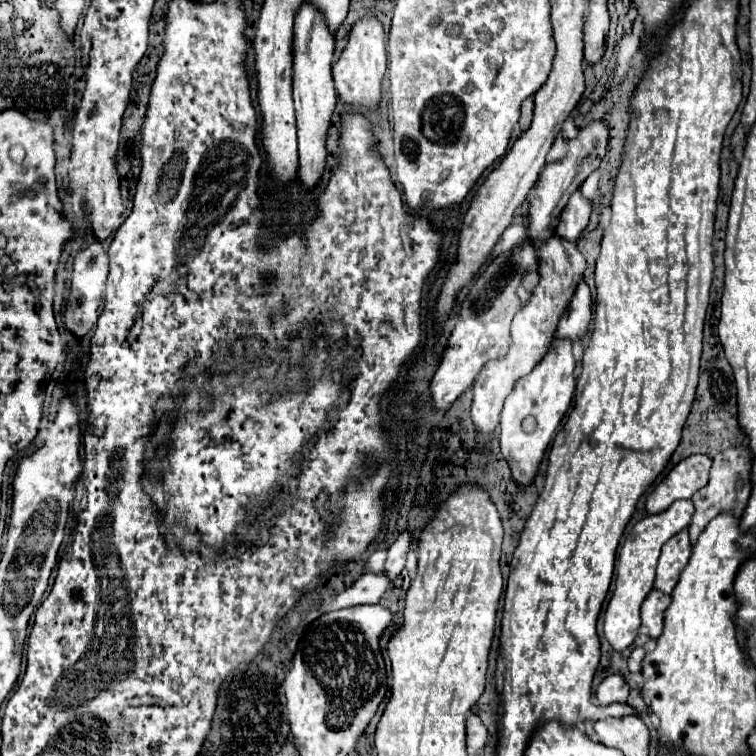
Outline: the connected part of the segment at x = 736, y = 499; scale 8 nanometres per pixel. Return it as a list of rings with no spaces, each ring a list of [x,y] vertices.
[[[727,449],[723,453],[719,453],[713,459],[713,467],[711,467],[711,475],[709,475],[709,483],[699,489],[699,493],[693,495],[693,505],[695,505],[695,513],[689,525],[689,535],[691,535],[691,543],[695,545],[699,535],[703,533],[703,529],[707,527],[707,523],[711,519],[715,519],[721,513],[731,513],[735,519],[741,517],[747,499],[751,495],[751,481],[749,481],[749,469],[751,469],[751,453],[747,449]]]

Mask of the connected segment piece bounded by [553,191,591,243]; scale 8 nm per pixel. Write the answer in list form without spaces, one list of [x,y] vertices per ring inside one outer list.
[[[575,191],[571,195],[569,203],[565,205],[565,209],[561,211],[561,217],[559,217],[559,223],[553,229],[553,235],[575,243],[579,239],[579,235],[583,233],[583,229],[587,227],[589,217],[591,217],[589,203],[581,197],[579,191]]]

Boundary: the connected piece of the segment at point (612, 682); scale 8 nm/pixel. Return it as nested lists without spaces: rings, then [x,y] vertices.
[[[609,675],[603,679],[603,683],[597,687],[595,699],[599,705],[611,705],[611,703],[625,703],[629,695],[629,687],[621,675]]]

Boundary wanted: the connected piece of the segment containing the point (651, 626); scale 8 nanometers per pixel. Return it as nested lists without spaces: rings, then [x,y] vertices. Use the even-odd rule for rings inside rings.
[[[653,589],[645,597],[645,601],[641,605],[641,621],[649,629],[649,635],[653,639],[657,639],[661,635],[661,629],[663,629],[663,613],[669,607],[669,603],[671,603],[671,597],[669,595],[661,593],[659,589]]]

